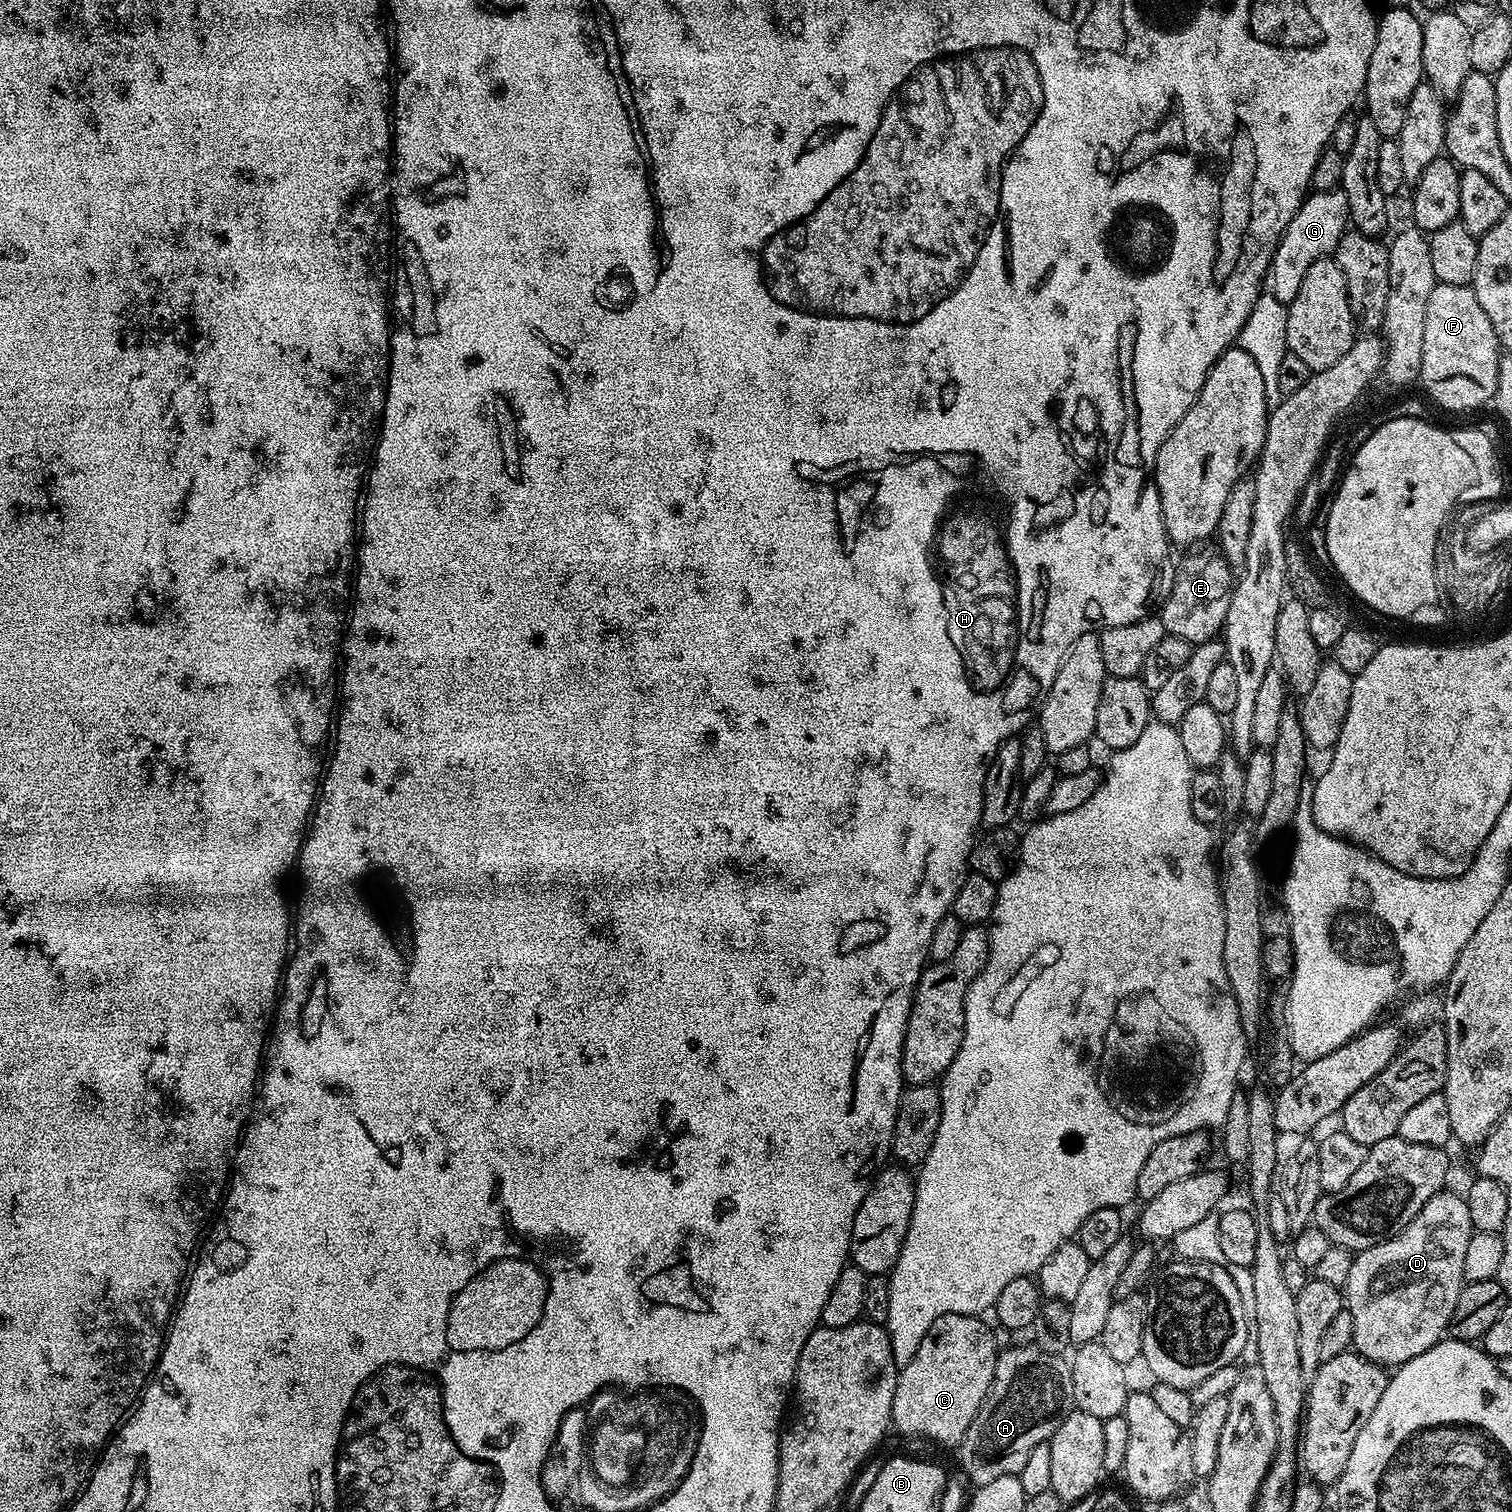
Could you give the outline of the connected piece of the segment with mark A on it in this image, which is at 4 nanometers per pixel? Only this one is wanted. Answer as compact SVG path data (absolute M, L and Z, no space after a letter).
M1017 1343L997 1355L988 1397L982 1402L974 1422L970 1422L970 1430L966 1430L959 1442L960 1464L965 1474L973 1480L973 1485L979 1486L994 1482L994 1478L1019 1474L1022 1466L1026 1466L1026 1458L1030 1458L1034 1446L1048 1443L1058 1426L1062 1426L1065 1416L1073 1411L1074 1382L1069 1361L1063 1355L1037 1348L1035 1343L1027 1343Z

